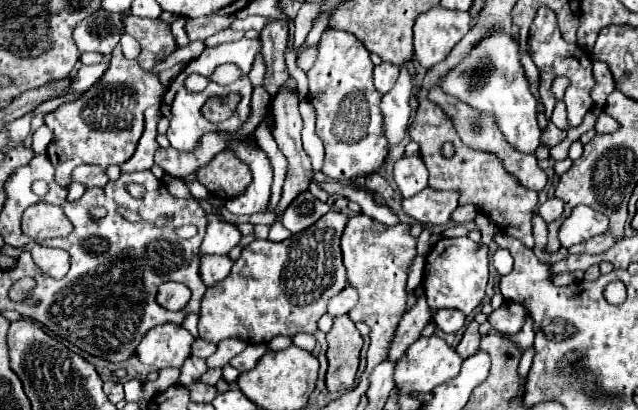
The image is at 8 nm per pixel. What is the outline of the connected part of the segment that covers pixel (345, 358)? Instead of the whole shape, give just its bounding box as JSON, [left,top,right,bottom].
[327,315,363,389]

